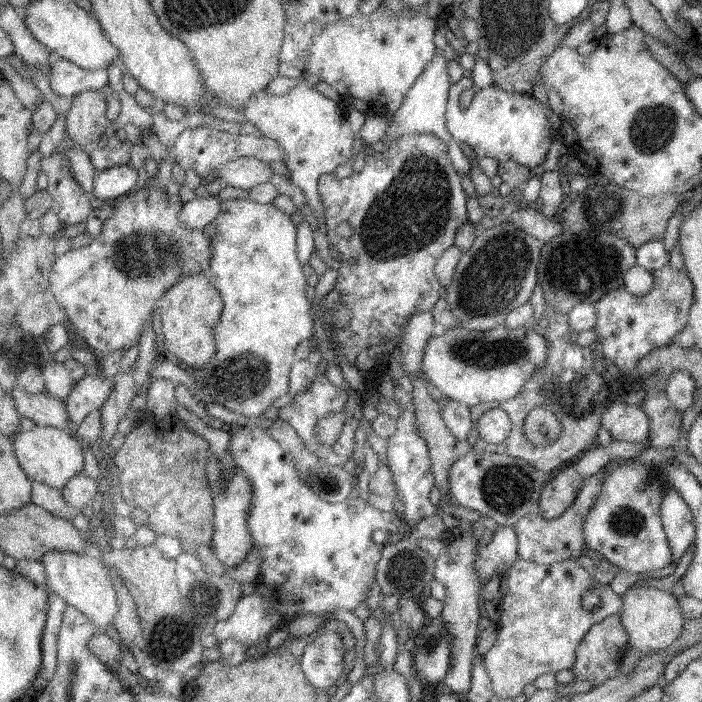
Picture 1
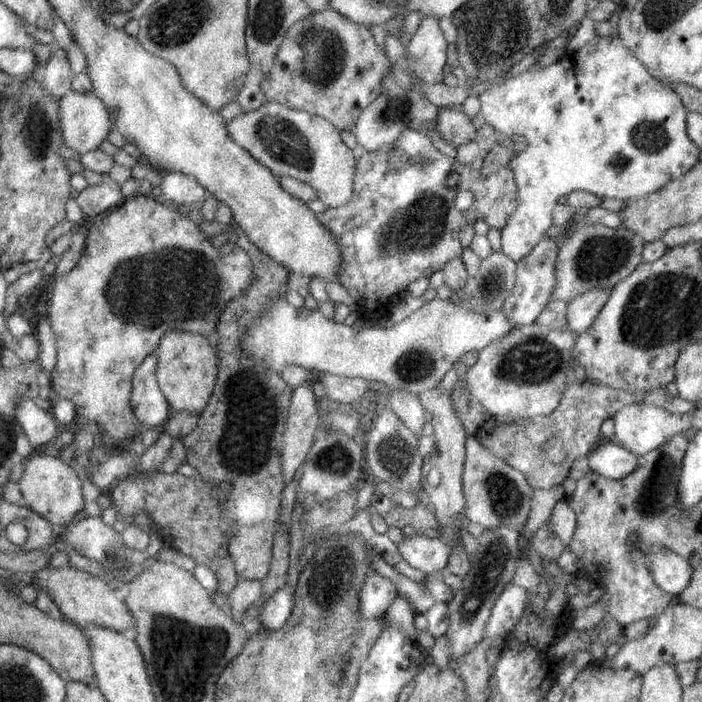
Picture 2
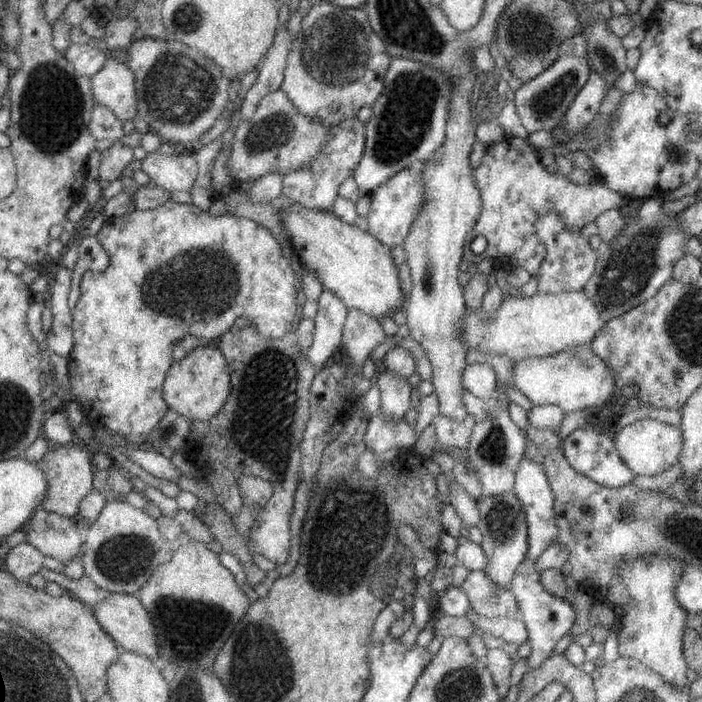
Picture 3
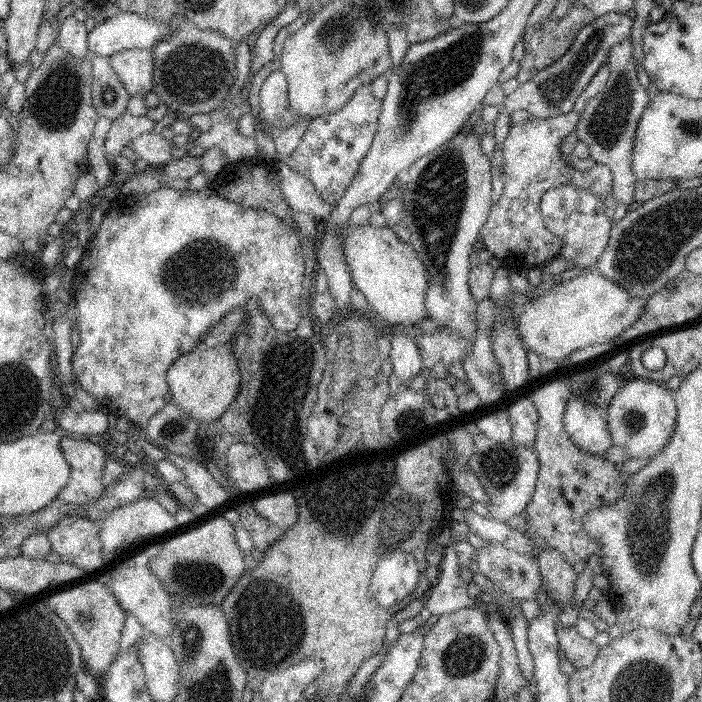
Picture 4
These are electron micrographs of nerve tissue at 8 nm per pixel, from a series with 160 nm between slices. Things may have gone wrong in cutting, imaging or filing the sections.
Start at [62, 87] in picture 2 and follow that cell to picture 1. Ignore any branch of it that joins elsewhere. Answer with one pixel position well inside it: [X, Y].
[67, 80]

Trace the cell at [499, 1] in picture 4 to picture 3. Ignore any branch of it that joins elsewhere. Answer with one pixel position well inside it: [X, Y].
[462, 5]

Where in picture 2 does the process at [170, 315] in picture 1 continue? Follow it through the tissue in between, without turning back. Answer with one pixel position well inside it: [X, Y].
[187, 367]

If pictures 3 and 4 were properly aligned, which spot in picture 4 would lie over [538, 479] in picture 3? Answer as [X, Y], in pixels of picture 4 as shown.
[534, 440]

